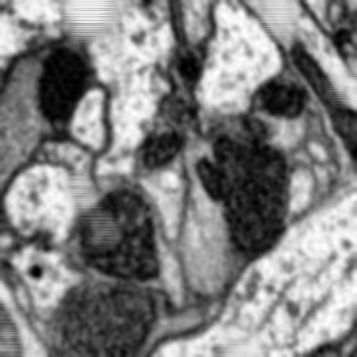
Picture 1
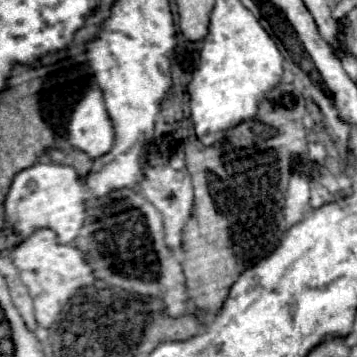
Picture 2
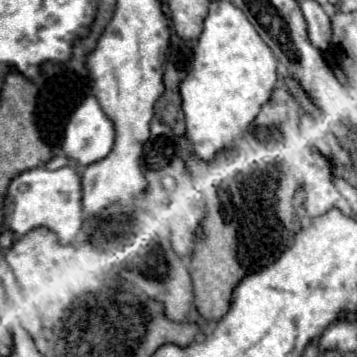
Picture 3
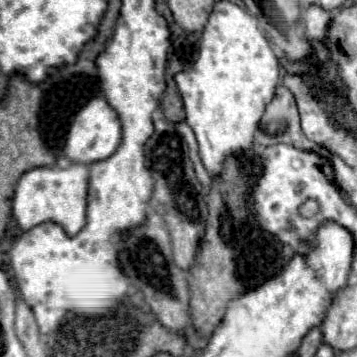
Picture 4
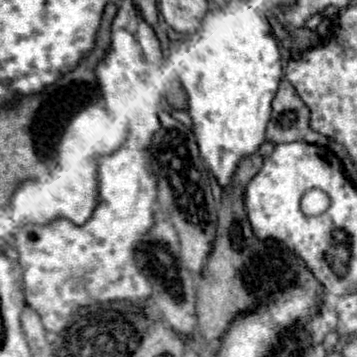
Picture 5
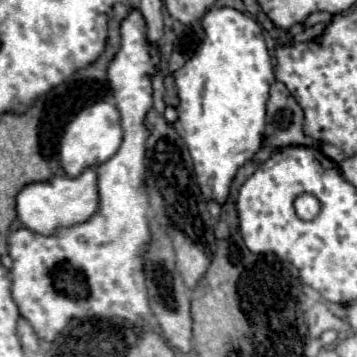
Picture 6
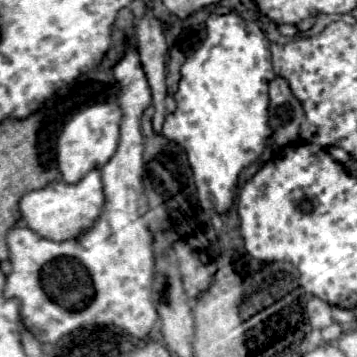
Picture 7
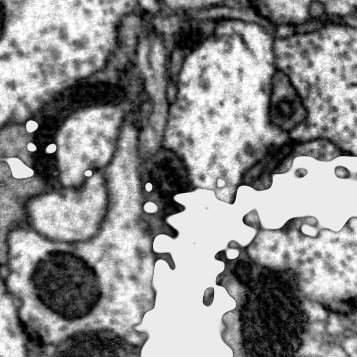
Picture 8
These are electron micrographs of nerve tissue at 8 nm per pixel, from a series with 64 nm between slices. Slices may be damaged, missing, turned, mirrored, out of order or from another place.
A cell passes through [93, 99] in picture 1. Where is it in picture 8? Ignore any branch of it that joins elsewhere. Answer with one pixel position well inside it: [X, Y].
[85, 142]

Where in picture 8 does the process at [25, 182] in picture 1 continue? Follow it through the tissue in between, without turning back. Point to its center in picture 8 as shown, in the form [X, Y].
[67, 215]

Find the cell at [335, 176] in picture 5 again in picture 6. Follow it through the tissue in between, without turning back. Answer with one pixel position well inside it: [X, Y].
[343, 254]

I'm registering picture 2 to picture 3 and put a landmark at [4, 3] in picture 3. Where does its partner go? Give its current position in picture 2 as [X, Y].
[8, 0]

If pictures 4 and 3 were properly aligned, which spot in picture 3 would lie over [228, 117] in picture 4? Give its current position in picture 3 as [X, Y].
[224, 120]

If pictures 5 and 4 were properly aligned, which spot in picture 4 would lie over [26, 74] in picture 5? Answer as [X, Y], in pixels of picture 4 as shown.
[32, 70]

